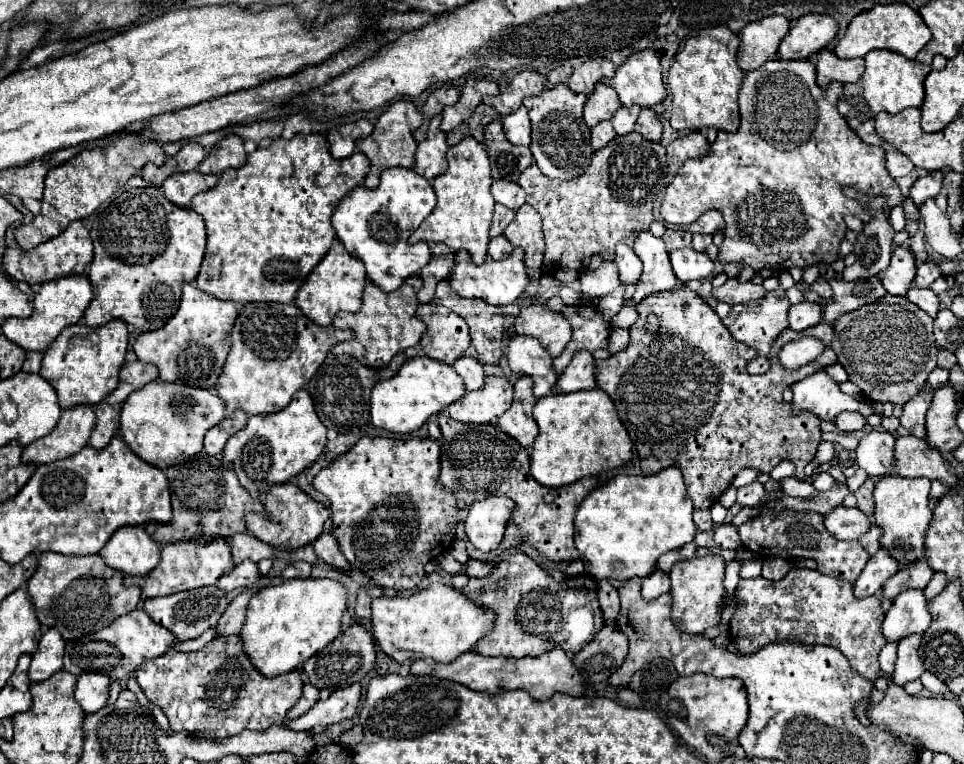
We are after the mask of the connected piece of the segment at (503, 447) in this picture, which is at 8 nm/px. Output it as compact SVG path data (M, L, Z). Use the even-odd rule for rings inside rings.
M444 412L438 414L438 426L442 430L442 456L440 456L440 482L446 490L454 492L458 500L464 500L466 506L460 510L460 522L456 526L456 536L466 542L468 554L474 560L494 560L492 552L484 554L478 552L464 534L464 518L466 510L472 502L486 498L486 494L494 496L510 496L514 500L514 512L506 526L506 534L498 546L498 552L502 554L508 548L516 548L522 540L530 542L544 560L576 560L578 550L574 546L574 522L568 520L568 516L574 516L580 502L586 498L586 494L596 486L596 478L584 478L576 484L562 486L562 488L546 488L538 484L530 474L530 460L528 450L514 442L512 436L502 432L496 424L462 424Z

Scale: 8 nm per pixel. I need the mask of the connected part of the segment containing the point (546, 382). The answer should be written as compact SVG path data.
M512 336L508 346L508 364L512 372L526 374L534 380L534 396L542 398L552 394L558 372L552 366L552 356L532 336Z

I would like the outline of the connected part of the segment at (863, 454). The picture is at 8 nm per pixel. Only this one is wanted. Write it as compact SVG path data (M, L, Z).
M882 430L866 432L856 448L858 466L864 468L866 474L870 476L894 474L894 466L892 466L894 442L896 438L890 432L882 432Z

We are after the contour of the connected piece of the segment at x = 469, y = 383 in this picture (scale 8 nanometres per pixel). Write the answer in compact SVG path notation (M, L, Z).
M458 358L454 364L454 370L462 376L466 390L478 390L482 388L484 382L484 372L482 372L482 364L476 358Z

